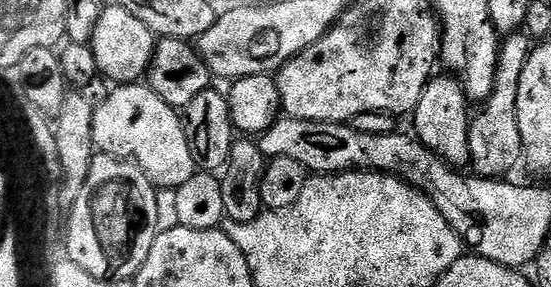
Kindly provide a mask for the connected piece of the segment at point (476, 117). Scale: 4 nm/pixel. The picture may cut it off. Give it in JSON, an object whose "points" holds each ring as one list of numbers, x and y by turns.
{"points":[[518,32,508,35,501,42,501,51,499,52,499,60,497,61,497,76,495,80,495,88,491,92,491,96,485,99,481,110,472,115,469,123,469,160,471,170,478,178,496,178,504,179,520,162,525,158,525,149,523,148,523,136,519,134,519,108,517,101,519,100,519,76,523,76,523,64,527,64,529,53,532,52,534,43,528,33]]}

